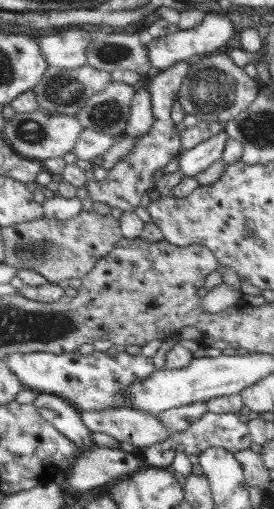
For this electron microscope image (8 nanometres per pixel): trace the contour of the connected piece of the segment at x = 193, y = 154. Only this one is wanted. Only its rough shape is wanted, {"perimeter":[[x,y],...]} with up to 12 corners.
{"perimeter":[[215,134],[178,156],[179,172],[195,176],[221,161],[228,137]]}

